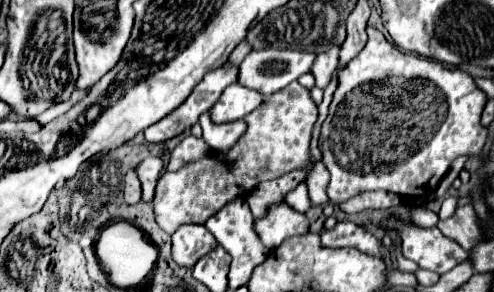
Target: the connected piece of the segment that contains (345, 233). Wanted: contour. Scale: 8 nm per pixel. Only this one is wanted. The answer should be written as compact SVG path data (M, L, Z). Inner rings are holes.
M338 221L334 229L320 233L324 247L352 247L368 255L380 255L380 241L356 223Z

